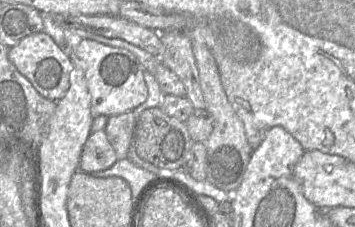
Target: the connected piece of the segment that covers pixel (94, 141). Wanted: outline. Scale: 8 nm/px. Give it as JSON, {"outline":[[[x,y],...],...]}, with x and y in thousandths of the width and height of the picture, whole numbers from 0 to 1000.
{"outline":[[[296,573],[262,581],[245,608],[225,683],[223,749],[239,762],[310,740],[330,709]]]}

